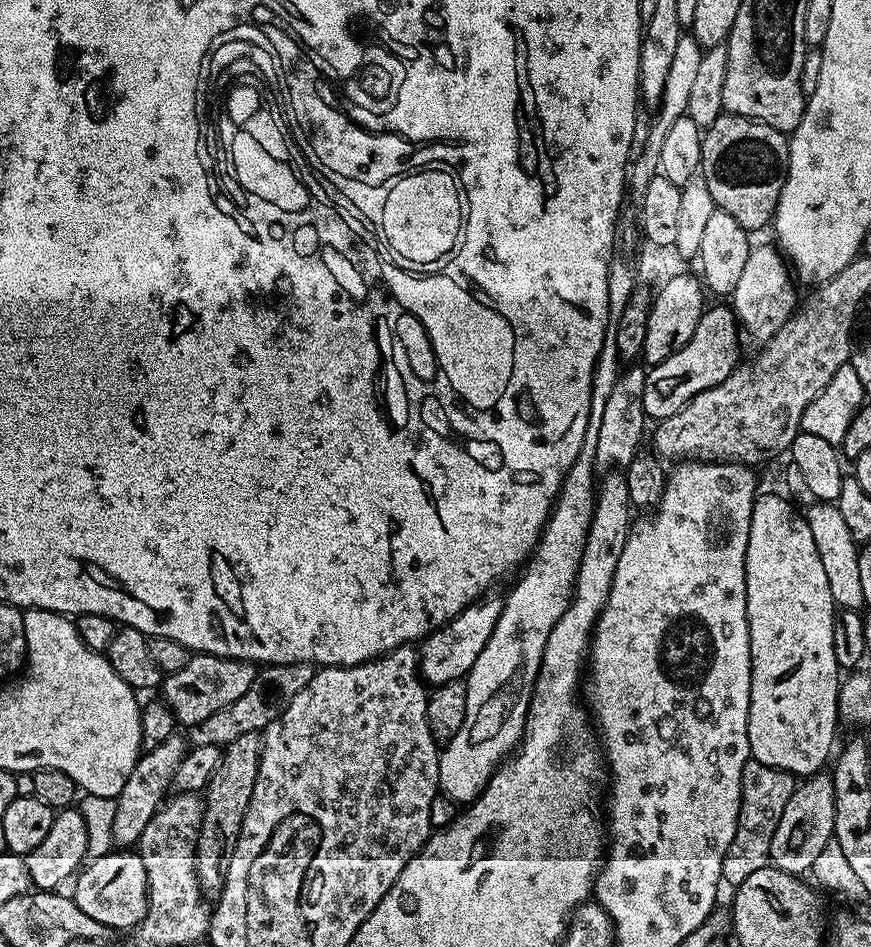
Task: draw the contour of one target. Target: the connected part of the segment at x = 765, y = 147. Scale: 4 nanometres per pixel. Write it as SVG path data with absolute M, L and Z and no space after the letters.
M722 114L709 128L703 129L700 138L700 171L706 187L710 189L710 198L714 198L716 207L726 210L749 233L756 234L759 228L773 223L776 203L782 194L784 178L788 170L788 141L785 133L779 132L760 120L751 120L745 116Z

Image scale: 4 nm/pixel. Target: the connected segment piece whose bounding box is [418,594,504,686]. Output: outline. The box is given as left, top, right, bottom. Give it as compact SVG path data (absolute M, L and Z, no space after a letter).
M485 594L475 600L466 610L462 610L445 624L425 636L418 648L418 671L428 686L464 680L468 671L478 662L478 654L486 650L486 642L490 642L490 634L494 634L494 626L504 609L501 597Z

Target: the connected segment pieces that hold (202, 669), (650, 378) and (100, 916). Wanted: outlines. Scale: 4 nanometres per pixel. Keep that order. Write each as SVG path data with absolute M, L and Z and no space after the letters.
M193 654L190 662L186 662L186 670L169 672L163 677L162 699L172 708L177 725L195 726L206 722L206 718L222 710L222 706L230 706L230 702L238 702L238 698L242 698L246 690L254 687L257 680L258 668L251 660Z
M705 307L697 329L694 330L690 340L680 350L675 350L674 354L670 355L670 358L666 358L661 364L651 365L647 369L646 386L642 394L645 417L652 422L670 418L678 409L685 408L694 397L702 394L702 390L710 390L714 386L721 384L727 376L732 375L738 364L738 361L736 361L736 332L738 336L738 325L735 316L732 315L731 307Z
M113 850L102 858L85 863L75 877L75 884L74 899L82 914L90 914L94 922L102 922L102 926L107 928L135 929L148 909L146 868L142 866L142 858L135 851Z

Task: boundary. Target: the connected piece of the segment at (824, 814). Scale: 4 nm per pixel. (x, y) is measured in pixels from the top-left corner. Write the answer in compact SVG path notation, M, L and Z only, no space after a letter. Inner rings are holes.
M831 775L807 777L797 787L790 802L786 802L786 810L782 810L778 830L774 830L774 838L770 842L771 867L789 872L792 876L804 874L807 868L809 871L815 865L818 854L822 854L822 846L833 840L835 830L836 799Z

